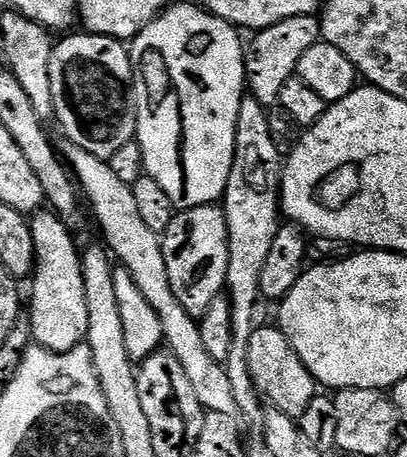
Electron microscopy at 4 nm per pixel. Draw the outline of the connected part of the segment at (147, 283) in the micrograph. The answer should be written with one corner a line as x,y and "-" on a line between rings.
66,137
59,139
58,151
80,194
86,199
87,209
90,214
92,209
92,214
104,233
103,245
110,251
111,257
123,269
128,270
130,276
134,276
134,284
138,284
142,296
146,296
154,312
158,312
158,320
164,333
163,345
171,350
174,356
178,356
178,364
182,364
182,369
185,370
186,377
189,378
205,411
236,414
234,388
230,388
228,371
206,350
199,321
187,312
175,296
170,277
167,276
161,235
146,228
146,223
138,212
138,203
134,201
131,186
122,184
122,179
112,171
107,160
94,156
94,152
86,152
86,148
78,148
78,144

